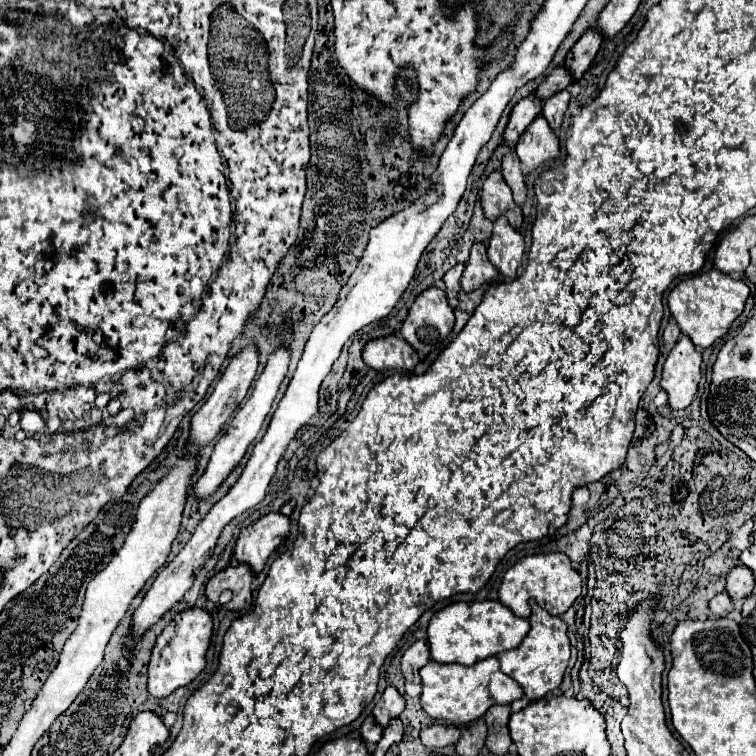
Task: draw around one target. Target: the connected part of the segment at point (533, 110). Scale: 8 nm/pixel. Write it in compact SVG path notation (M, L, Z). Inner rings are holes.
M535 94L521 98L511 110L509 124L505 128L505 142L511 146L517 144L517 140L521 138L521 132L525 132L525 128L531 124L531 120L535 120L539 112L541 112L541 100L537 100Z

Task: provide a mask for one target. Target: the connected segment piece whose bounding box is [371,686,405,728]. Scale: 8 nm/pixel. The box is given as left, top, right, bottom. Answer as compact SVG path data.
M387 686L371 714L373 714L375 722L385 728L391 718L397 718L403 712L403 708L405 708L405 698L393 686Z

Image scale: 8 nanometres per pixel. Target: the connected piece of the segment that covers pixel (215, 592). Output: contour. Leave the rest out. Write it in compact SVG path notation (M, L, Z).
M239 564L235 568L229 566L229 568L217 572L207 582L205 596L207 596L207 600L219 604L221 592L223 590L231 590L233 598L225 606L219 606L219 608L225 608L225 610L247 610L247 608L251 608L251 582L253 582L253 574L251 574L249 566L245 566L245 564Z

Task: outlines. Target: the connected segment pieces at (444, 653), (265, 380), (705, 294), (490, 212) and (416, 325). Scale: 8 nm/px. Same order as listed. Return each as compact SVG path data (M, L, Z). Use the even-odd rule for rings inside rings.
M455 602L439 610L427 628L427 640L431 648L431 658L441 664L461 664L471 666L489 656L497 656L505 650L513 650L529 632L529 622L513 616L509 608L493 602Z
M279 346L279 348L275 348L275 350L269 354L267 364L265 364L265 370L263 370L261 376L257 378L251 396L249 396L249 398L245 400L245 404L235 412L229 430L227 430L227 432L219 438L219 442L215 444L215 450L213 450L213 456L211 456L211 460L209 460L209 466L207 466L207 470L205 470L205 474L203 474L203 476L195 482L195 486L193 486L193 492L195 492L199 498L211 496L211 494L219 488L219 484L229 476L229 472L231 472L231 470L239 464L239 460L243 458L247 446L249 446L249 444L255 440L255 436L259 434L261 424L263 424L265 416L269 414L271 404L273 404L273 400L275 400L275 396L277 396L277 390L279 390L279 386L281 386L281 382L283 382L283 378L285 378L285 374L287 374L287 370L289 370L289 360L291 360L291 352L289 352L289 348L285 348L285 346Z
M713 268L709 272L701 272L697 276L681 280L667 296L667 304L681 332L687 334L695 346L709 348L713 342L727 334L733 320L743 312L747 296L749 286L743 280L735 280L729 274Z
M491 172L487 176L487 180L483 182L481 206L489 220L495 220L497 216L503 214L503 216L507 216L507 220L513 228L521 226L521 220L523 220L521 208L513 202L513 194L507 188L507 184L499 172Z
M431 286L427 290L423 290L415 302L409 308L409 314L401 326L401 336L421 354L421 358L425 358L429 352L433 350L441 350L447 344L447 336L451 334L455 324L455 316L453 316L453 308L447 302L447 296L443 290L439 290L437 286Z

